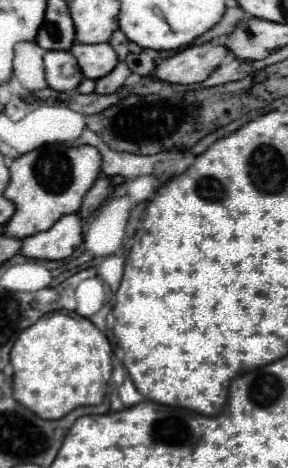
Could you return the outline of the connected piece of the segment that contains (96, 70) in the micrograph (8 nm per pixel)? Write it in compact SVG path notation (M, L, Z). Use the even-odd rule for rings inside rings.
M75 43L71 47L73 57L77 59L81 73L87 79L101 79L107 73L113 71L113 67L117 65L117 53L113 51L113 47L109 43L95 43L95 45L81 45Z

